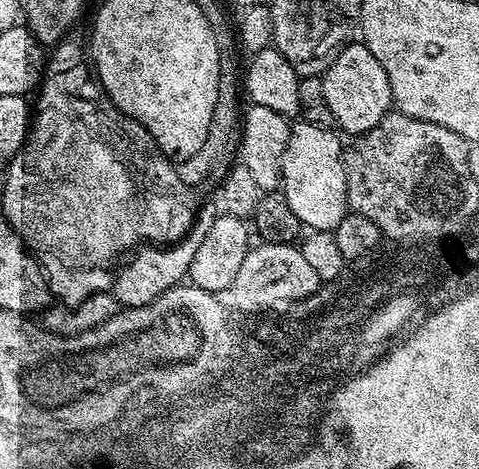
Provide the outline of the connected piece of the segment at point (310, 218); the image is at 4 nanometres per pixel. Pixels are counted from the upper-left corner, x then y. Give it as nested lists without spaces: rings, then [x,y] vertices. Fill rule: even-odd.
[[[304,119],[291,124],[289,146],[285,146],[283,155],[281,191],[293,214],[297,214],[300,225],[307,230],[334,233],[349,211],[345,144],[335,134],[332,129],[313,126]]]

